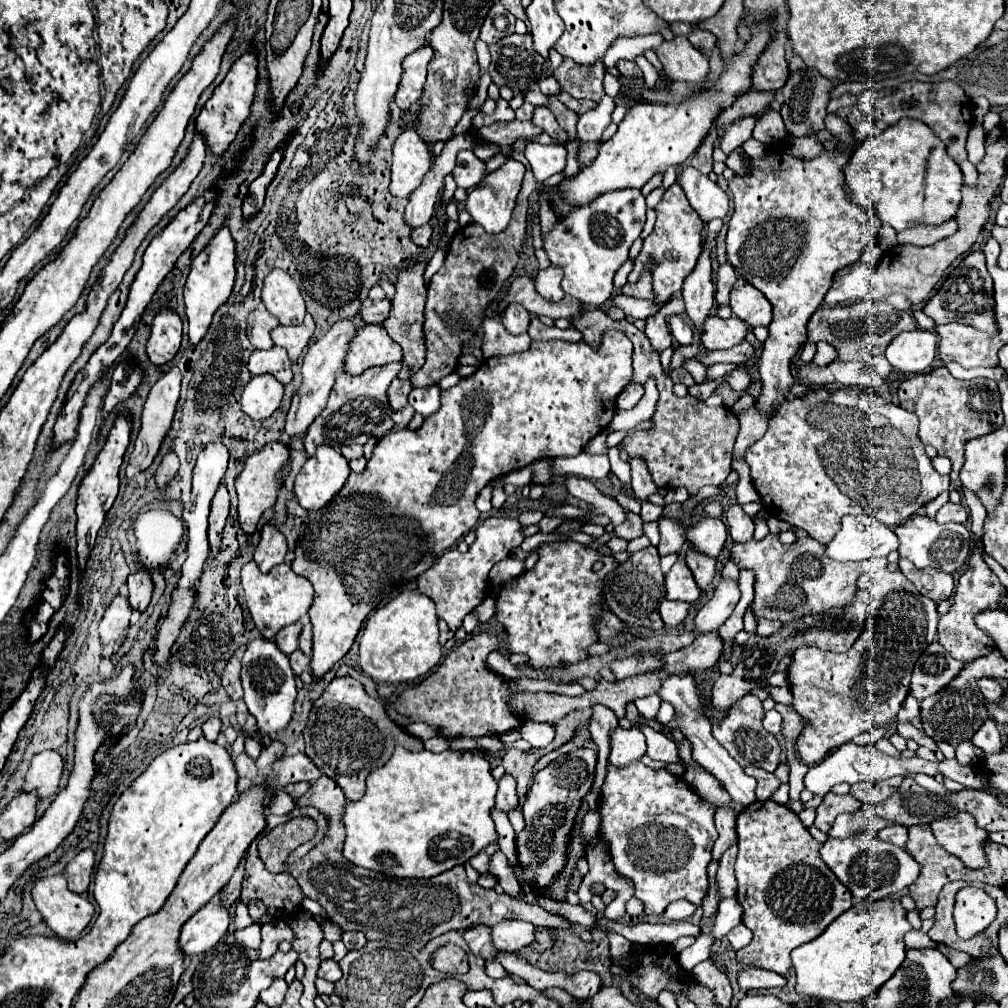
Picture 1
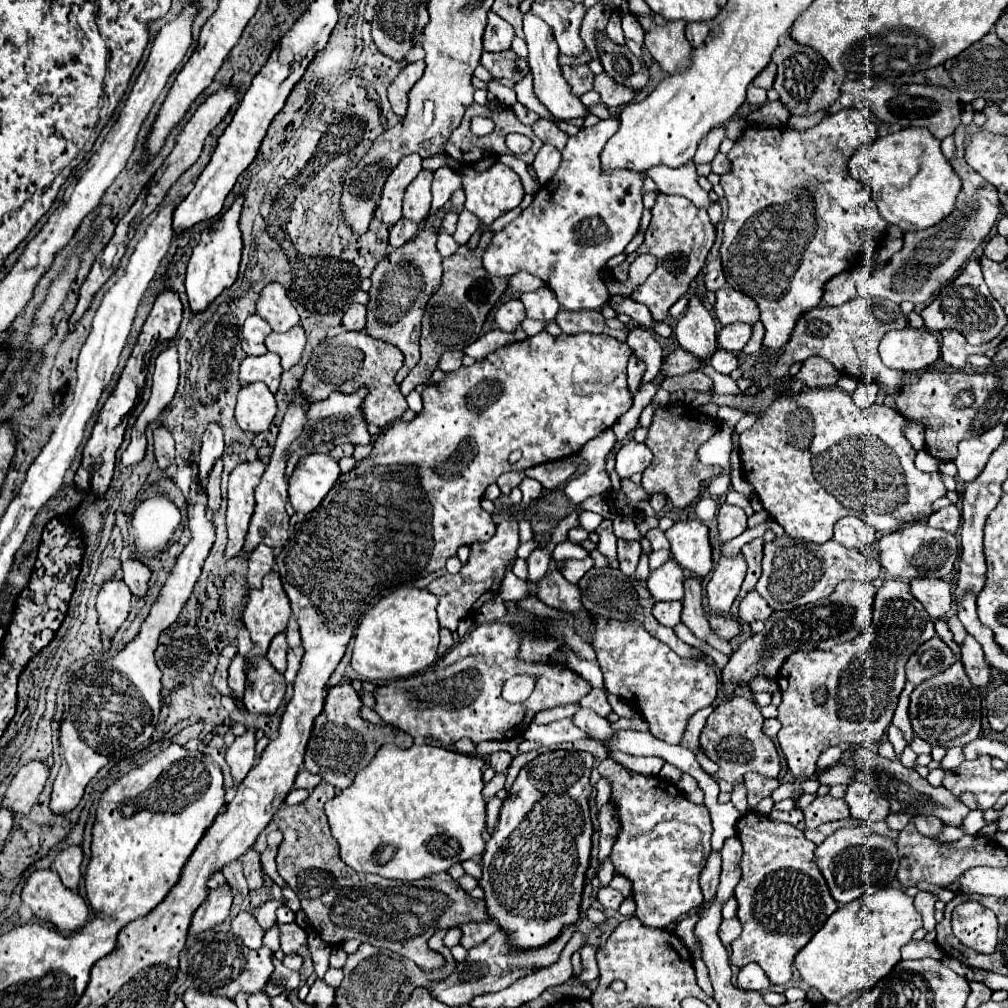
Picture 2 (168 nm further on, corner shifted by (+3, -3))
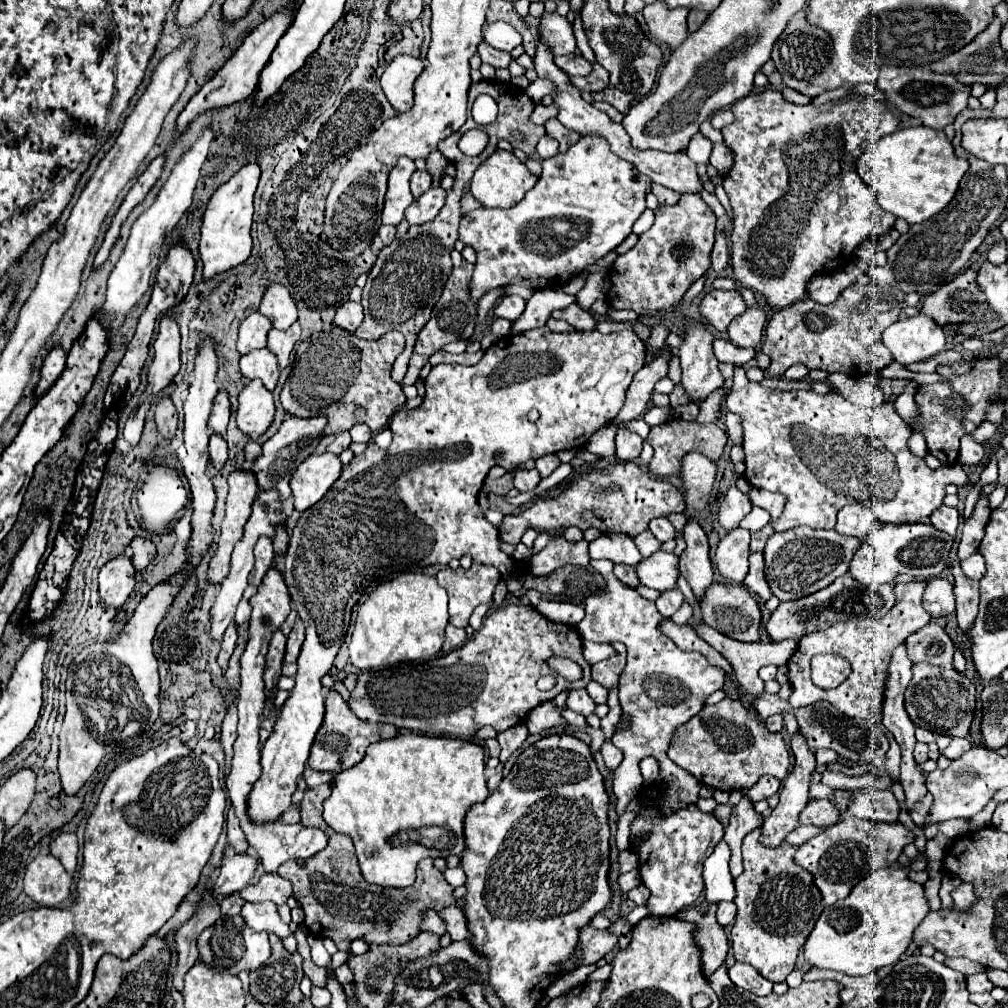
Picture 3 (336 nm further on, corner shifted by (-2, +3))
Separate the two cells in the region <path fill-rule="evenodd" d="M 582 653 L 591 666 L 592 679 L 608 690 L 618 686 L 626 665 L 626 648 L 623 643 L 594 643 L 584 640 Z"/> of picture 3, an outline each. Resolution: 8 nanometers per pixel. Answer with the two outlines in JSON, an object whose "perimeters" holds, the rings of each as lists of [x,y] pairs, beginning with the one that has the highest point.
{"perimeters":[[[[590,640],[583,641],[583,658],[589,663],[589,666],[593,666],[595,663],[603,661],[606,657],[610,657],[613,652],[614,649],[610,647],[610,643],[594,643]]],[[[619,641],[610,642],[614,652],[610,657],[591,666],[592,679],[608,690],[618,686],[621,672],[626,665],[626,648]]]]}

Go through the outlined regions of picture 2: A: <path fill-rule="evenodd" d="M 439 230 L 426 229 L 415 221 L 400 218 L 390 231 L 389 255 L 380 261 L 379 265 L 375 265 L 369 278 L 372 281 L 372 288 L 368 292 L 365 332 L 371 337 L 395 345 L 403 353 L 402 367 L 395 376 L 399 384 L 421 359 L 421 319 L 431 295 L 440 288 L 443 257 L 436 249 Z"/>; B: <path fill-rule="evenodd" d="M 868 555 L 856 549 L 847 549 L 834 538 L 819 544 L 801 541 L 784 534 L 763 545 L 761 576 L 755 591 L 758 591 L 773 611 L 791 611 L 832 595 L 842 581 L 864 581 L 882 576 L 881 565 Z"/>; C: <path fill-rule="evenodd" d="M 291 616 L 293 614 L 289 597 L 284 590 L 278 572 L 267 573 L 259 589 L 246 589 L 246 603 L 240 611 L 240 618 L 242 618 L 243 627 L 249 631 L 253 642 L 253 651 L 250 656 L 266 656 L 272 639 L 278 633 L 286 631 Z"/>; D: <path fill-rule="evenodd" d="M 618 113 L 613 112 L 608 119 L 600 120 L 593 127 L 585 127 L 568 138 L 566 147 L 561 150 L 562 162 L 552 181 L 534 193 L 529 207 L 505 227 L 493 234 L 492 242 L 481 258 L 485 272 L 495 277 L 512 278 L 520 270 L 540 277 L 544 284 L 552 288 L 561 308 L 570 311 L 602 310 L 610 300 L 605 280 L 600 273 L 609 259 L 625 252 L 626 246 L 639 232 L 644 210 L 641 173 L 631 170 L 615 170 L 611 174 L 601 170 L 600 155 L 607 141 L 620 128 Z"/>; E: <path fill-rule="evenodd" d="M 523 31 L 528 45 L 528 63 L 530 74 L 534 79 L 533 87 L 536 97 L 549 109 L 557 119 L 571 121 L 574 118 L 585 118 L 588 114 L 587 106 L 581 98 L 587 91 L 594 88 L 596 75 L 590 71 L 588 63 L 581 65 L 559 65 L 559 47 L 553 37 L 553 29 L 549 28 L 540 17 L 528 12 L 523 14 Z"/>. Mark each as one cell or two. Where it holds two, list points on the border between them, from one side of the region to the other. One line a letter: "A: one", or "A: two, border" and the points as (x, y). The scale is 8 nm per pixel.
A: two, border (420, 226), (410, 240), (401, 246), (391, 249)
B: one
C: one
D: one
E: two, border (561, 65), (560, 71), (563, 78), (569, 85), (570, 90), (580, 98)

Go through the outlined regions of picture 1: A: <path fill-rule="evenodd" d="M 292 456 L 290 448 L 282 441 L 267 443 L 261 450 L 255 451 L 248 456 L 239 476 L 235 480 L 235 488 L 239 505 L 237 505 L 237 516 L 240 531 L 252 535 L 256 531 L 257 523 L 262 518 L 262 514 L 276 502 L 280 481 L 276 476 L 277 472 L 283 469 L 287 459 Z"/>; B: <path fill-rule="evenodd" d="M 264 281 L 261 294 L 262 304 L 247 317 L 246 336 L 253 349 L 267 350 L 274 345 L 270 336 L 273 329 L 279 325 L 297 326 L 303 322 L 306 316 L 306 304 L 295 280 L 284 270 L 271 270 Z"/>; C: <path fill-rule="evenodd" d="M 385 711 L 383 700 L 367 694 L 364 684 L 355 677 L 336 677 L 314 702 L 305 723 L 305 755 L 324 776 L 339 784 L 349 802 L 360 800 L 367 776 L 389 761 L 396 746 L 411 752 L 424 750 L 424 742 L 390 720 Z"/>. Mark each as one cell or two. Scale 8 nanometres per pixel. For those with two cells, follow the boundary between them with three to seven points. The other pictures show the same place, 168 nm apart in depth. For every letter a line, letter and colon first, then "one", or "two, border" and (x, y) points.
A: one
B: two, border (261, 304), (271, 314), (280, 324)
C: one

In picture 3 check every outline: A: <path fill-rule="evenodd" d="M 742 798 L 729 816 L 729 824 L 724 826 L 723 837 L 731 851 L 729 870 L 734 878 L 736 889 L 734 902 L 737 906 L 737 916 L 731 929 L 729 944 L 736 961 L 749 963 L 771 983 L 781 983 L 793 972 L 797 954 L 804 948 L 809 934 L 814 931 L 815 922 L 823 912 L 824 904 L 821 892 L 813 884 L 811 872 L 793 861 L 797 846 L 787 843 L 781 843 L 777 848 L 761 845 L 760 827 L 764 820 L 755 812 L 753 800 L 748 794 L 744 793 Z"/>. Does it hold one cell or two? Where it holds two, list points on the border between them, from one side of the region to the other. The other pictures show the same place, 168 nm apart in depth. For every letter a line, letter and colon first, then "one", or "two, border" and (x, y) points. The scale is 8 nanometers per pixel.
A: two, border (759, 828), (754, 828), (742, 839), (742, 870), (735, 878)

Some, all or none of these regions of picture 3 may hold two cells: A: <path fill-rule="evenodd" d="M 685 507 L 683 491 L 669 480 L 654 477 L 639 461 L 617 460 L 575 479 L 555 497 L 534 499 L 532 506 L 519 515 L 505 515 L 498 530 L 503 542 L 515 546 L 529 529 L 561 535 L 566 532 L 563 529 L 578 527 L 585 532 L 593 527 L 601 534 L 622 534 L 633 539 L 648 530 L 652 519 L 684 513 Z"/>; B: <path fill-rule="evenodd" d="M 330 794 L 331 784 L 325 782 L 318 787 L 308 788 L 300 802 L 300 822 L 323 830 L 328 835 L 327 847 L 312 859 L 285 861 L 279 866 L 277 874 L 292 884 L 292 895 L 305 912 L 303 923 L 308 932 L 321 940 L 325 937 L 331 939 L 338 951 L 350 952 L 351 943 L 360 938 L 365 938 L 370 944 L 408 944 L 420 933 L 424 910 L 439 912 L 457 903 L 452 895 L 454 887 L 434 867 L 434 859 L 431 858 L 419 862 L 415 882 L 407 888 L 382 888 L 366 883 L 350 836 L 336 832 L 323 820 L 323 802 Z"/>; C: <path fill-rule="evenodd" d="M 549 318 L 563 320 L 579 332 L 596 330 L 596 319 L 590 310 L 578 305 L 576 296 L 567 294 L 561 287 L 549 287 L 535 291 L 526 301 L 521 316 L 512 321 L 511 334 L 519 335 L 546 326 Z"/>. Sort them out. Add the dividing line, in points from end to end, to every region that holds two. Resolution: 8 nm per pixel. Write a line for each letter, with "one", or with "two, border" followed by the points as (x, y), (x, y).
A: one
B: one
C: two, border (575, 302), (573, 301), (563, 308), (556, 309), (551, 314), (552, 317)

